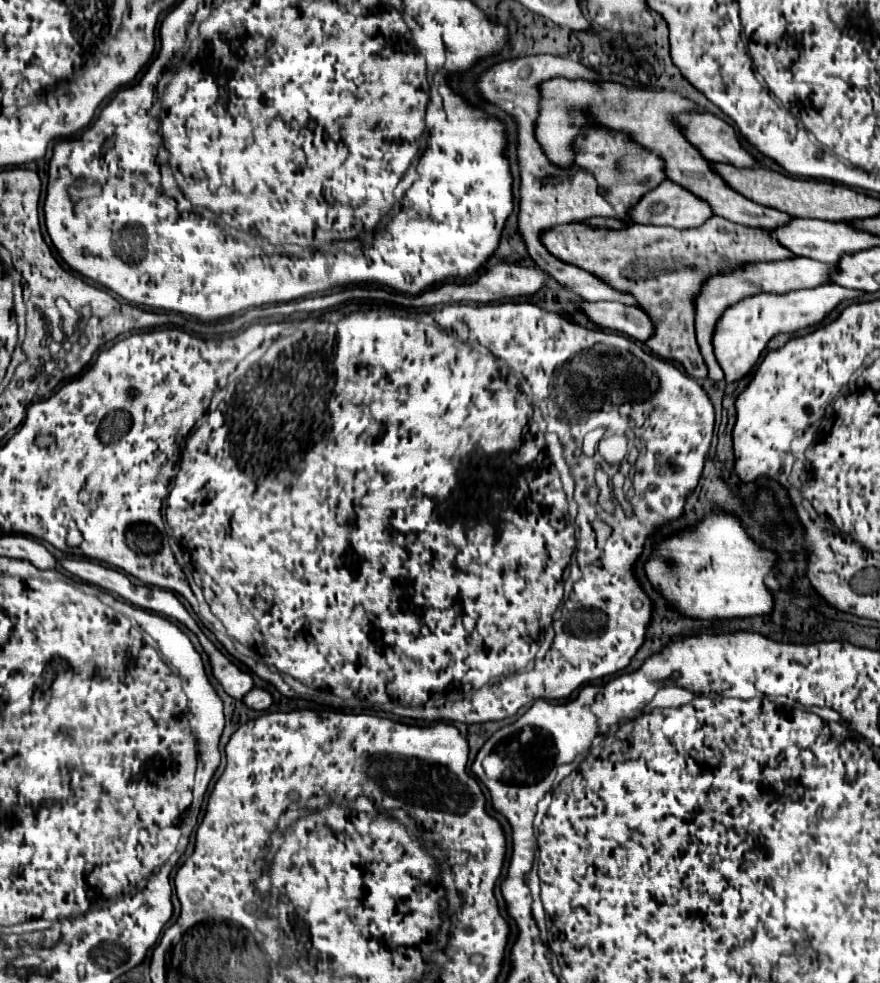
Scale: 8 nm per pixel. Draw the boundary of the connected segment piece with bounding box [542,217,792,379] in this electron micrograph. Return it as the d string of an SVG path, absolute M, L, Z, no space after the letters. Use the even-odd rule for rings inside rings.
M708 219L698 229L674 229L654 225L630 225L620 231L600 231L600 227L564 225L552 227L542 235L546 249L564 263L582 267L616 289L632 293L640 307L650 315L656 333L646 345L662 359L678 361L694 379L706 379L708 367L696 343L696 295L712 275L744 267L744 263L760 263L760 259L792 259L792 251L780 247L766 229L752 229L728 219Z

